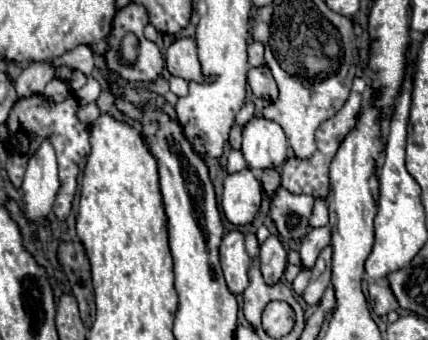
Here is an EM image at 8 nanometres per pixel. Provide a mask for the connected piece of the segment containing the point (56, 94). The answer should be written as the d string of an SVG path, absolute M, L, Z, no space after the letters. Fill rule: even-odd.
M54 78L52 82L48 82L48 86L44 90L44 96L50 102L62 102L62 100L66 100L66 96L70 96L70 88L64 80Z

